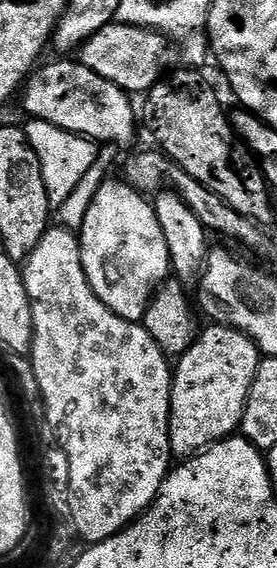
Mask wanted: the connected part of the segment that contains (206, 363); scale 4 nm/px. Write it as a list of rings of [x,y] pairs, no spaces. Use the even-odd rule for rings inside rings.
[[[208,325],[208,330],[196,337],[195,343],[178,355],[171,379],[171,415],[169,416],[169,444],[176,459],[186,460],[202,454],[214,442],[232,437],[242,427],[243,413],[261,355],[255,341],[231,326]]]

